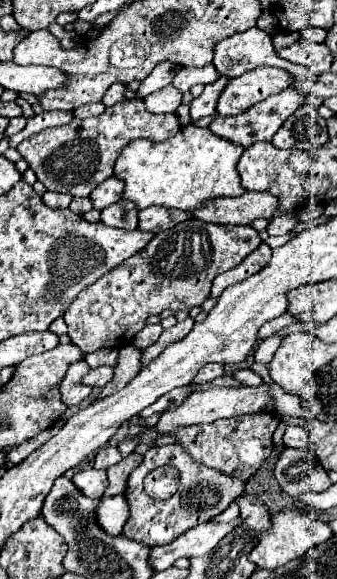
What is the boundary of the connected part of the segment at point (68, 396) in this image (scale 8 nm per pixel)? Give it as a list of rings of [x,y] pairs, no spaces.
[[[84,360],[74,362],[74,364],[68,368],[66,378],[64,378],[62,384],[60,384],[60,400],[62,400],[68,408],[78,406],[78,404],[92,392],[90,386],[82,386],[82,382],[80,382],[82,376],[84,376],[88,370],[90,370],[90,368],[86,366]]]

